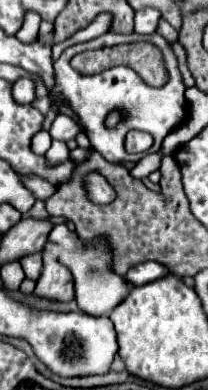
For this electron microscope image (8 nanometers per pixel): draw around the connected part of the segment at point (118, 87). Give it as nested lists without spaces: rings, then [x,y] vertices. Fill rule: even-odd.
[[[108,31],[108,33],[104,33],[104,35],[96,37],[96,39],[72,45],[72,47],[68,47],[60,55],[60,59],[54,63],[54,87],[50,91],[50,99],[62,99],[72,109],[72,113],[78,117],[78,121],[86,129],[90,145],[106,161],[110,161],[110,163],[122,163],[122,161],[138,162],[144,155],[148,155],[148,153],[158,153],[158,149],[162,147],[164,137],[172,129],[176,129],[188,117],[188,105],[186,105],[186,99],[184,99],[184,89],[186,87],[184,87],[182,77],[178,73],[176,57],[174,57],[172,47],[166,43],[164,37],[160,37],[158,33],[146,36],[138,35],[138,33],[118,35],[118,33],[110,33]],[[136,41],[152,43],[152,45],[156,45],[162,51],[164,65],[166,65],[166,71],[168,71],[168,83],[164,87],[148,87],[146,83],[140,81],[140,77],[130,67],[112,67],[112,69],[96,73],[96,75],[80,75],[78,71],[74,71],[70,67],[70,59],[83,50],[114,47],[114,45],[136,43]],[[116,107],[120,107],[120,109],[126,111],[126,119],[116,129],[106,129],[104,127],[104,119],[106,119],[108,111],[112,111]],[[132,129],[140,129],[140,131],[146,131],[146,133],[152,135],[154,143],[148,151],[140,154],[126,153],[126,149],[124,149],[124,137]]]

